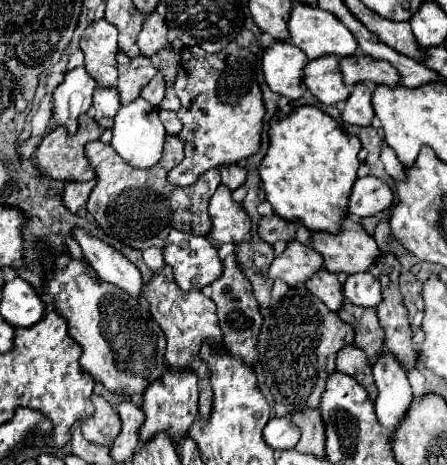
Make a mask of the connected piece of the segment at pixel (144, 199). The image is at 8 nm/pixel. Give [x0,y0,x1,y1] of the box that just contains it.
[85,136,221,250]

